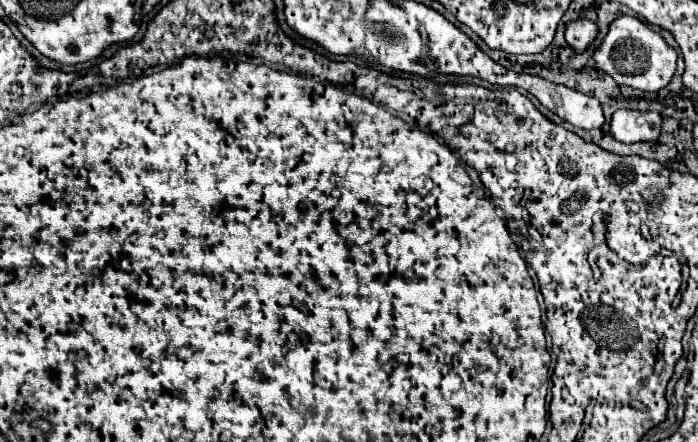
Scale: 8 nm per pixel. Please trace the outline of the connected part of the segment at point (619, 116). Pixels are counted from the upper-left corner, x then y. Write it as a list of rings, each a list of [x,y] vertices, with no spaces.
[[[616,110],[610,122],[610,136],[624,144],[655,141],[660,136],[662,121],[657,111]]]

